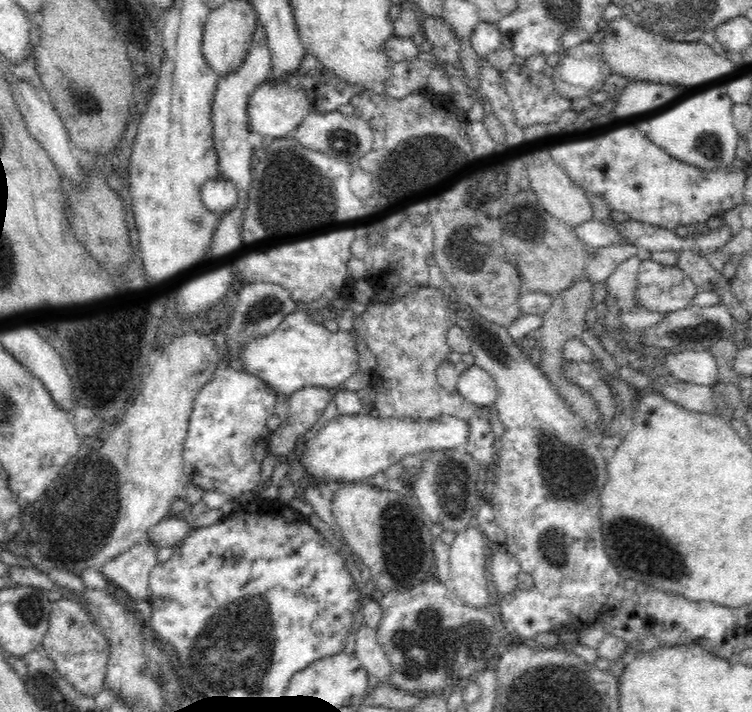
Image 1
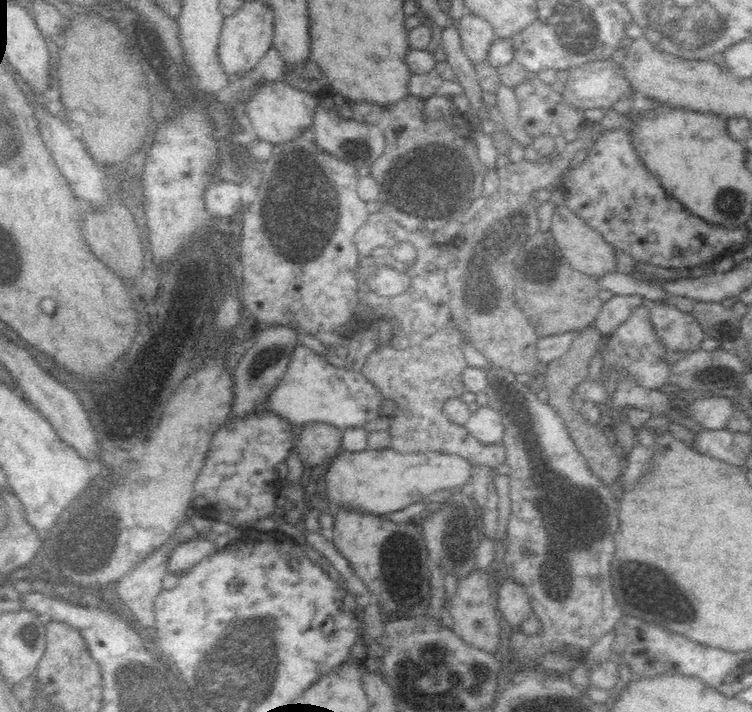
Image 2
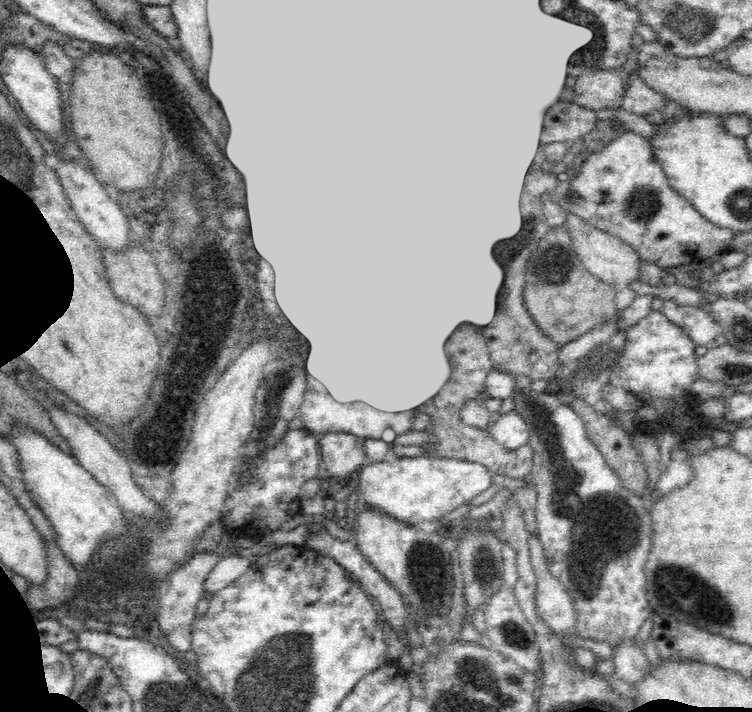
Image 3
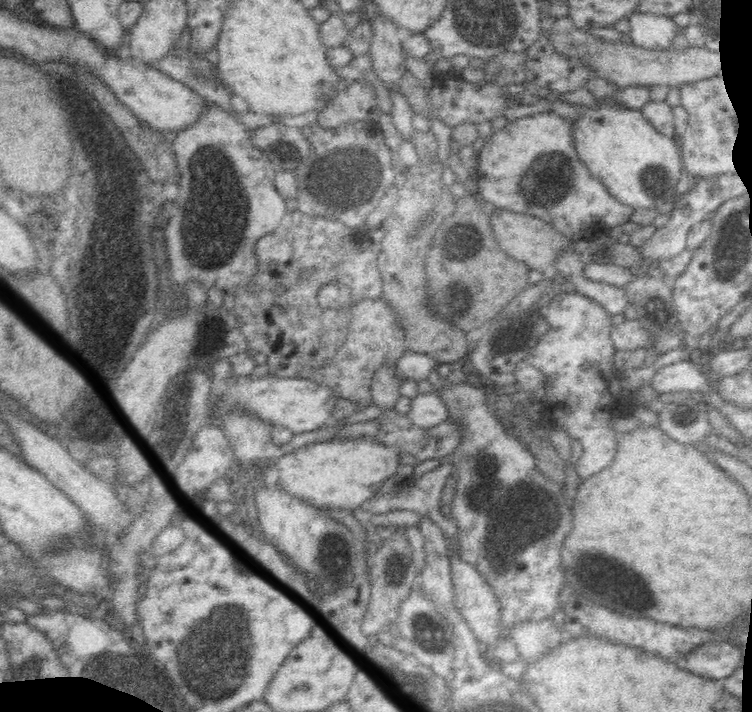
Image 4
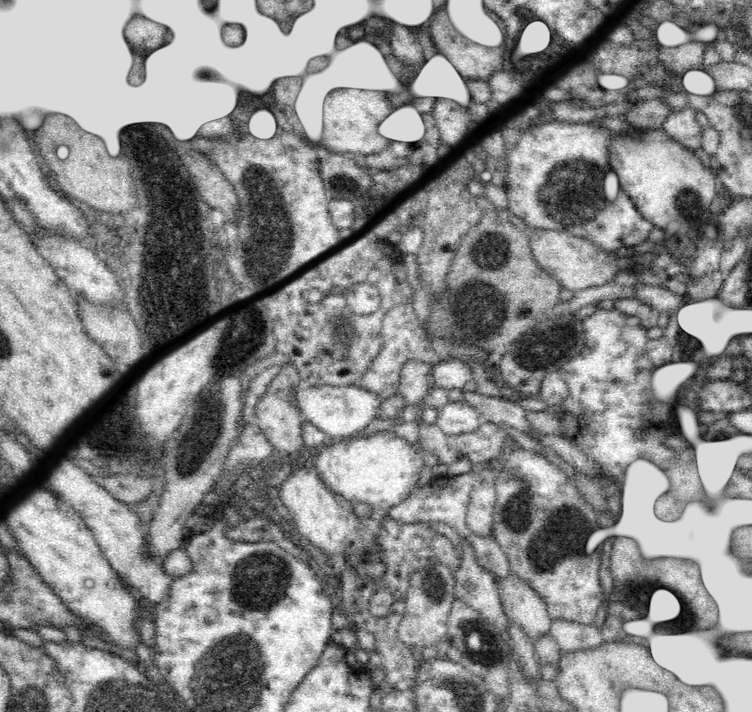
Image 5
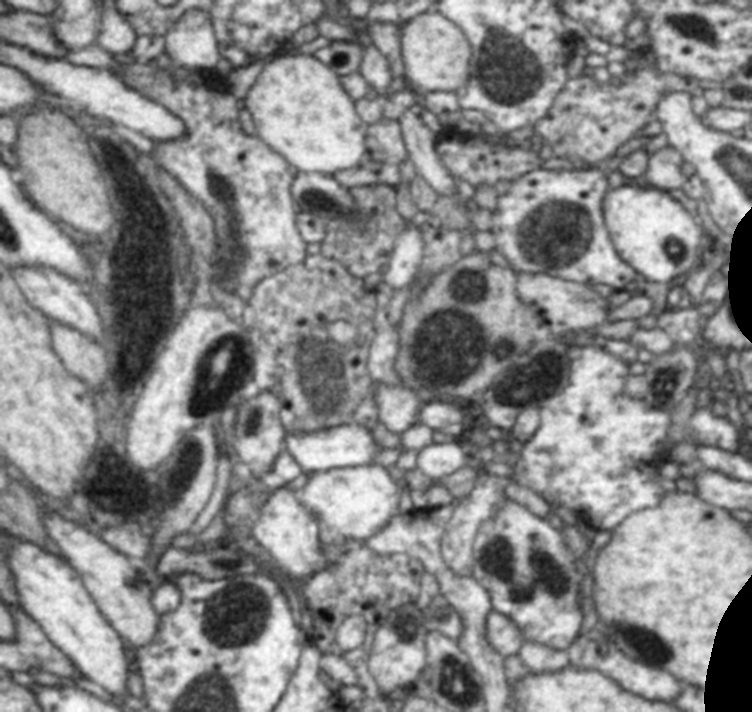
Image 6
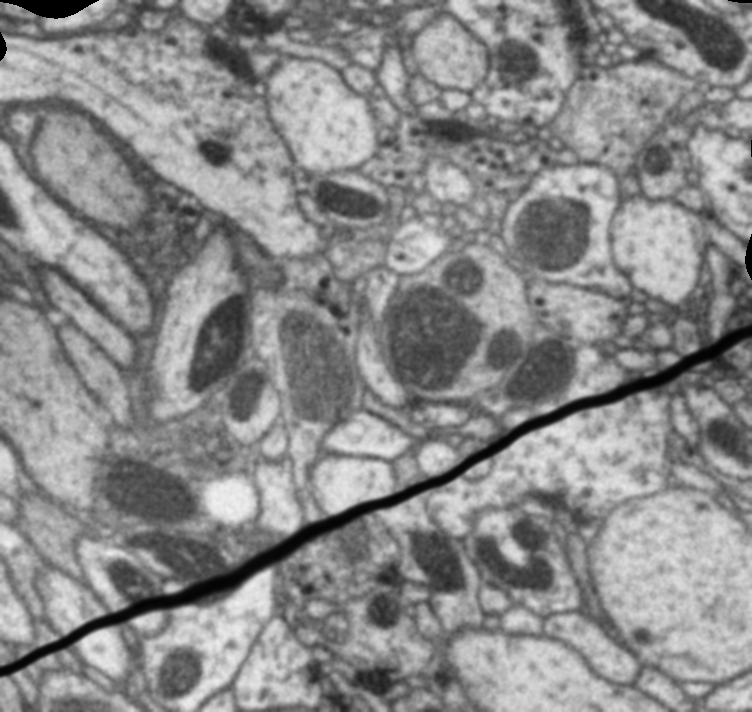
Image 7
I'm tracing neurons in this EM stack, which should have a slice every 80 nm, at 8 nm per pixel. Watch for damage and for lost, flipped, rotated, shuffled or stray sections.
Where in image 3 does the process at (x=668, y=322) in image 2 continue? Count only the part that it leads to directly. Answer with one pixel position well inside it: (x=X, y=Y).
(x=696, y=322)

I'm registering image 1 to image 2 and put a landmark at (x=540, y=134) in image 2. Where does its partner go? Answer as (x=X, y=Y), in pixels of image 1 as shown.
(x=532, y=125)

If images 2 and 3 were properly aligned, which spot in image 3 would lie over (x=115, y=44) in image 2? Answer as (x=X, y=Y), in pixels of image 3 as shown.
(x=118, y=70)

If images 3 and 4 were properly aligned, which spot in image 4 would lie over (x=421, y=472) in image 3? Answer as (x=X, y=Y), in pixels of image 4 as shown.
(x=333, y=461)

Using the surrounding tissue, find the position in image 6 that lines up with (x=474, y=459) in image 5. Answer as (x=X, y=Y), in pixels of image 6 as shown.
(x=453, y=498)

